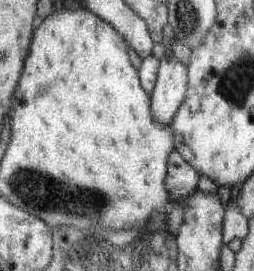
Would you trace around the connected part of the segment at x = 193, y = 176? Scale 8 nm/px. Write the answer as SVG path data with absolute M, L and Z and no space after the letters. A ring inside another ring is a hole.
M178 150L171 153L167 175L167 188L172 203L190 196L200 183L200 172Z

